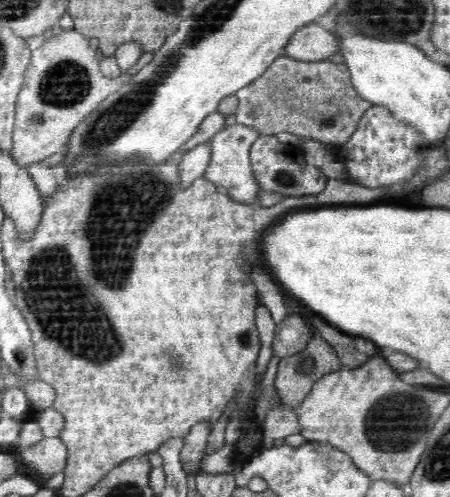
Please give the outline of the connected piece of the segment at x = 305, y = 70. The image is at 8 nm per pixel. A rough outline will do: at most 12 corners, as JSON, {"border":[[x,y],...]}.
{"border":[[279,57],[237,124],[344,145],[373,105],[335,59]]}

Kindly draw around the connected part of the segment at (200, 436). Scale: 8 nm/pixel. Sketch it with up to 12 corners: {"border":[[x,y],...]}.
{"border":[[191,428],[184,439],[180,461],[195,476],[201,468],[210,428]]}

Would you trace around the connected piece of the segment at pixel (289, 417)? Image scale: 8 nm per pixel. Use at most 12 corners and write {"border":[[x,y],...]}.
{"border":[[295,409],[270,410],[262,428],[262,448],[284,445],[298,434]]}

